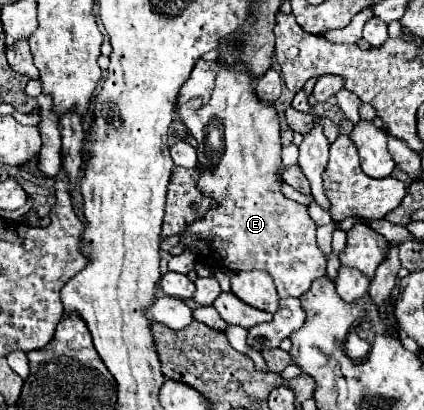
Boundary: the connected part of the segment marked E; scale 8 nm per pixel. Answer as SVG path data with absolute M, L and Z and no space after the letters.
M198 60L198 64L194 64L194 70L192 70L190 78L186 80L186 84L182 84L182 88L178 90L176 114L184 122L184 126L190 130L190 134L198 140L198 166L202 168L200 180L198 180L198 188L202 190L204 196L214 198L218 202L218 208L206 212L206 216L202 220L196 220L194 224L190 224L186 228L184 230L184 238L180 240L178 246L172 248L172 254L180 254L182 250L188 248L200 258L200 262L204 260L204 264L208 264L210 268L224 268L224 270L230 270L230 272L238 272L238 270L246 270L246 268L266 270L274 278L274 284L278 288L278 296L280 298L288 298L288 296L300 298L304 292L308 292L310 284L316 278L322 278L326 274L326 258L316 246L316 224L314 224L314 220L308 214L308 206L302 206L302 204L298 204L294 200L288 200L288 198L284 198L280 194L280 180L276 178L276 168L280 166L280 150L282 150L282 144L280 144L280 118L278 118L278 110L276 110L274 104L262 102L258 98L258 94L254 90L254 84L256 84L256 78L250 76L250 72L246 72L246 64L226 64L226 62Z

